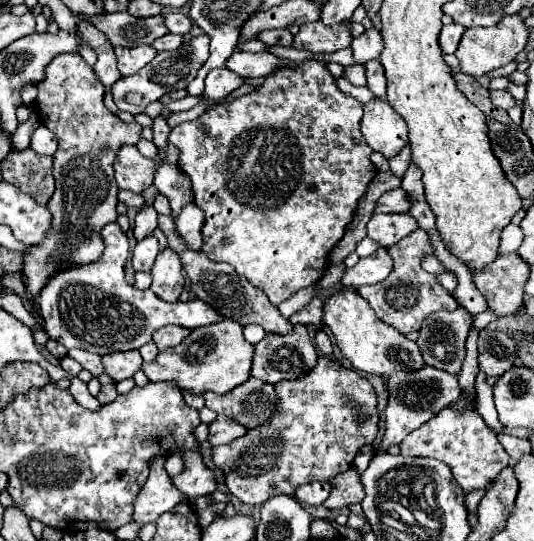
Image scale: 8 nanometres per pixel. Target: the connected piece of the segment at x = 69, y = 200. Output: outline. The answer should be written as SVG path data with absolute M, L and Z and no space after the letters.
M59 54L57 58L53 58L53 62L47 66L47 78L45 82L41 82L39 96L35 102L35 108L39 112L41 122L55 132L57 140L59 140L59 148L53 156L53 176L55 176L55 194L49 200L47 208L53 214L53 228L49 230L49 234L33 248L29 248L25 252L25 270L23 274L27 276L27 292L31 292L35 298L39 296L41 288L45 286L47 278L59 270L65 270L69 266L75 264L87 264L87 262L95 262L101 254L103 254L103 242L101 242L101 226L117 220L117 184L113 178L113 162L115 162L115 154L123 144L137 144L141 138L141 126L139 126L139 134L137 134L137 124L127 124L121 118L117 118L115 114L111 114L105 104L103 104L103 94L105 94L105 86L97 80L97 74L93 72L93 68L79 56L79 54Z

